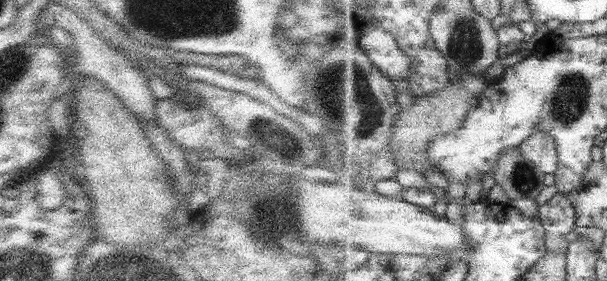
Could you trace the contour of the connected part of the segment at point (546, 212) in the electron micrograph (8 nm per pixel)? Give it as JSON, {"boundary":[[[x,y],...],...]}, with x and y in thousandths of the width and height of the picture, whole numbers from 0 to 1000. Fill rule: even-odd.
{"boundary":[[[918,683],[886,744],[886,779],[900,815],[900,883],[908,900],[934,900],[937,861],[928,836],[951,808],[951,751],[934,690]]]}

